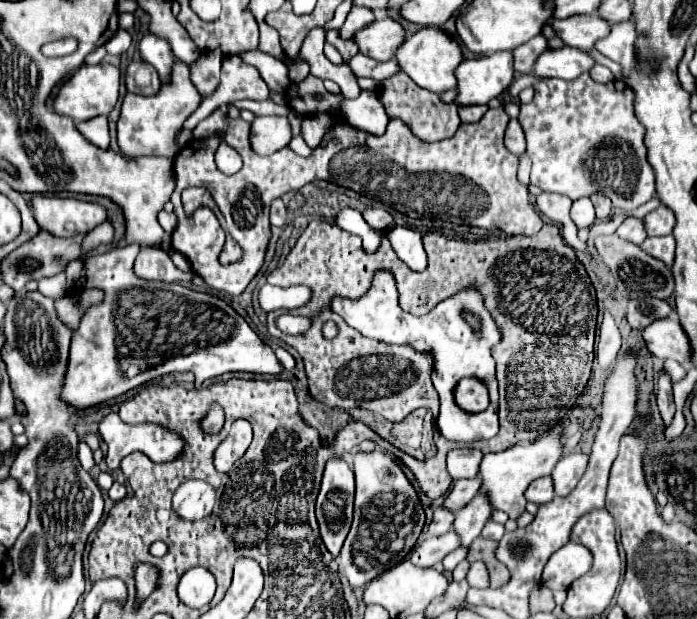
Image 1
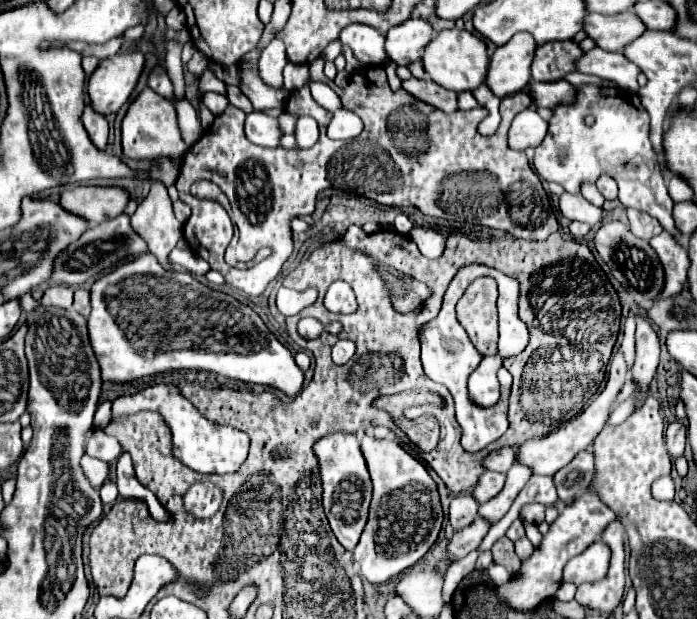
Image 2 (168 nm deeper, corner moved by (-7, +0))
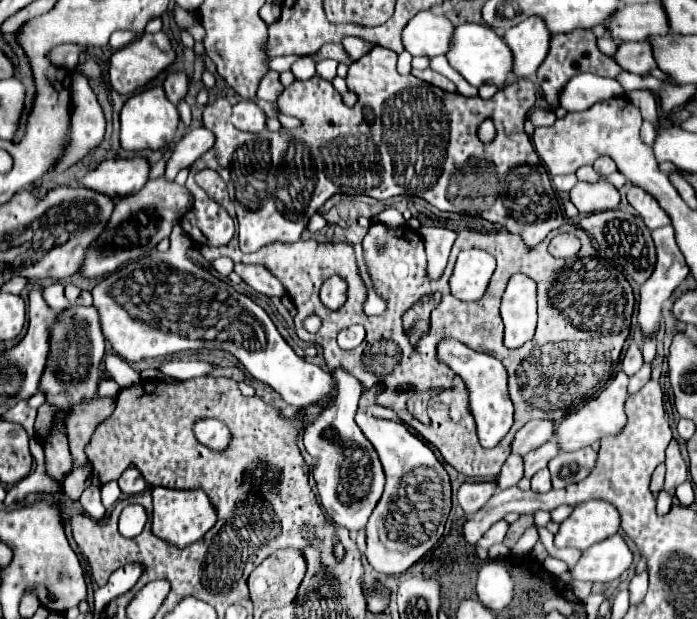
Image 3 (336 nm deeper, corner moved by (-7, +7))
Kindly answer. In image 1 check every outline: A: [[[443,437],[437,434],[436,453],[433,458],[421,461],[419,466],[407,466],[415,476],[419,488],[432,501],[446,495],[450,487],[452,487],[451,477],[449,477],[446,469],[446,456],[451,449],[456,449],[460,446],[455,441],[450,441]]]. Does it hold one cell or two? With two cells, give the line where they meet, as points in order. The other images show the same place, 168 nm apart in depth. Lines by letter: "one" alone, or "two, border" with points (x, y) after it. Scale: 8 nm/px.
A: one

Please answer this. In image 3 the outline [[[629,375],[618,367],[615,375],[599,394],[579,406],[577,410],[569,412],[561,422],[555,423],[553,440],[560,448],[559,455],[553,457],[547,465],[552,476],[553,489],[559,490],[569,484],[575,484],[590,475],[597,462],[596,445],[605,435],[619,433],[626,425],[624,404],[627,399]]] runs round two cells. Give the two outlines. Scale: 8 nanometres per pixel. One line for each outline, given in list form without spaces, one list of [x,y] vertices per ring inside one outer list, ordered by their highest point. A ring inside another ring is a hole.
[[[618,367],[613,378],[599,394],[579,406],[577,410],[569,412],[561,422],[556,422],[553,440],[560,448],[560,452],[578,451],[586,446],[596,447],[601,437],[619,433],[625,427],[627,420],[624,404],[627,399],[628,385],[629,375]]]
[[[586,446],[573,452],[559,452],[547,465],[552,476],[553,489],[575,484],[590,475],[597,462],[597,449]]]

